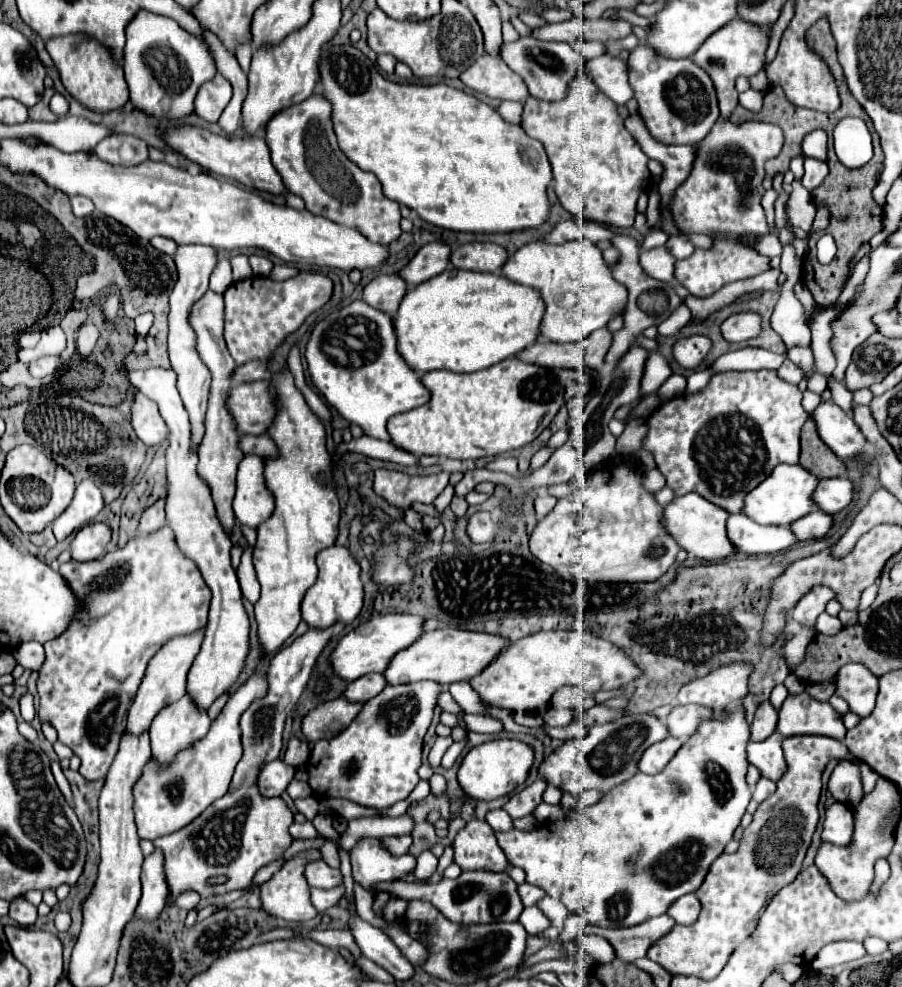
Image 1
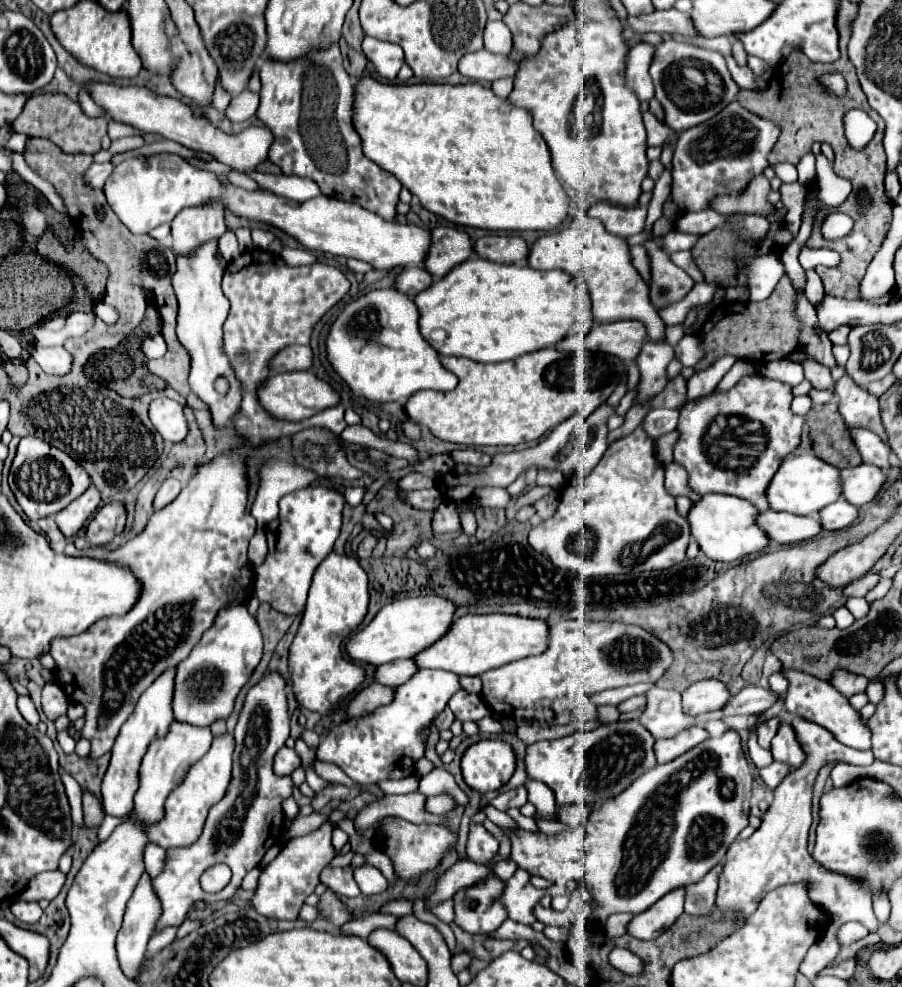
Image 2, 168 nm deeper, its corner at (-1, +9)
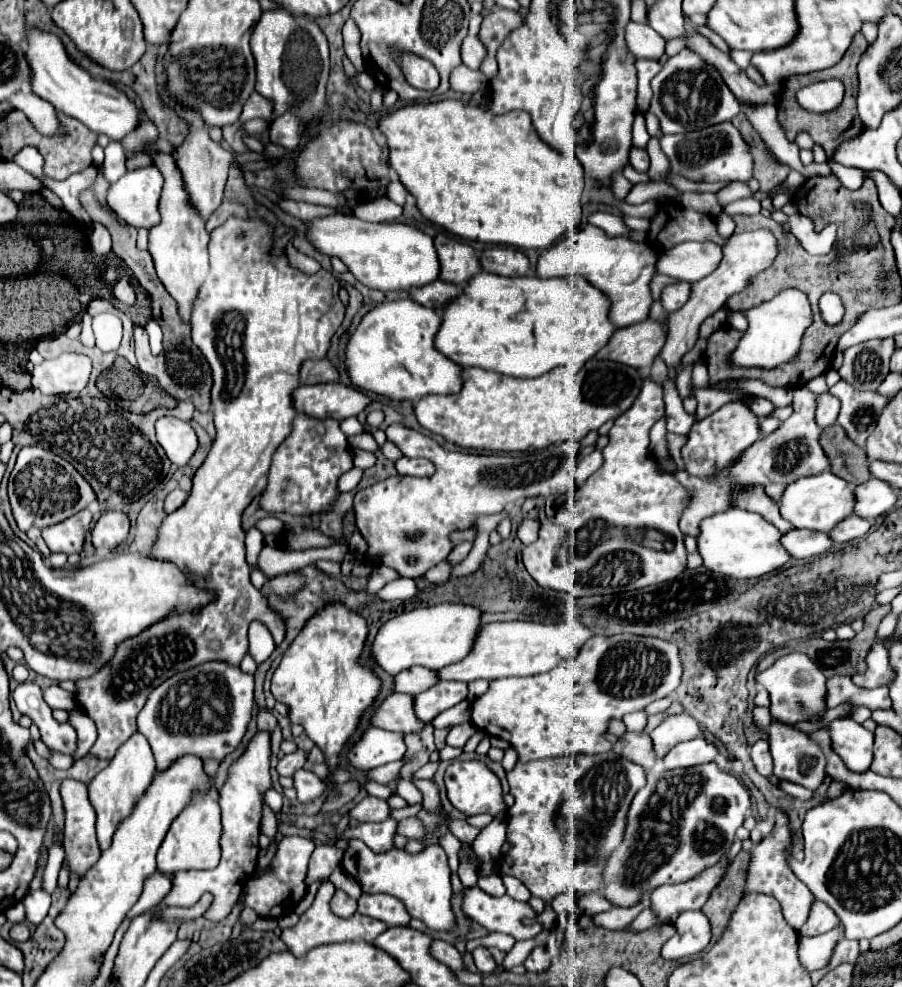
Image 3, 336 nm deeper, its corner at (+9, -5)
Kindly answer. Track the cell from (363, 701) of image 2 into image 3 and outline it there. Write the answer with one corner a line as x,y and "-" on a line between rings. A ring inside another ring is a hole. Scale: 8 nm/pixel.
393,693
389,695
381,707
377,709
377,713
373,715
373,725
387,729
387,731
395,731
395,733
419,733
423,731
423,727
427,723
423,723
413,709
413,695
405,695
405,693

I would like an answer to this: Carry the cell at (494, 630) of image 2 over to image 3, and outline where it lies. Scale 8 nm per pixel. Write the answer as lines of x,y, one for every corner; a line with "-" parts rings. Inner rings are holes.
507,621
489,623
479,631
473,651
459,663
443,667
439,671
441,679
451,681
475,681
475,679
501,679
501,677
527,677
551,671
559,659
573,659
579,649
593,637
593,631
581,621
561,621
561,623
533,623
533,621

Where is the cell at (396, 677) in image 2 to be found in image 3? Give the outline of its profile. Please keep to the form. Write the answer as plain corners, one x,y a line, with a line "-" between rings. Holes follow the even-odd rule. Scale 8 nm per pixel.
411,667
409,671
401,671
399,675
395,675
395,691
419,695
437,685
437,681
441,681
437,671
425,667

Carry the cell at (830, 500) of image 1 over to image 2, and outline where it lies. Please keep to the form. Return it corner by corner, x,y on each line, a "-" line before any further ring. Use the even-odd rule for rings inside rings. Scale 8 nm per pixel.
865,463
851,469
841,469
839,475
841,475
841,493
855,507
871,503
885,483
885,475
881,473
881,469

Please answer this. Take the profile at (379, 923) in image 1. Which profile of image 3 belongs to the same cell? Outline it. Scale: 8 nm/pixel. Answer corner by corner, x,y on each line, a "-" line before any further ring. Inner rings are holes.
435,939
433,945
431,945
431,953
433,953
435,959
439,959
445,965
449,965
453,971
463,971
465,969
465,963
463,963
461,953
453,945
449,945
445,941
437,941

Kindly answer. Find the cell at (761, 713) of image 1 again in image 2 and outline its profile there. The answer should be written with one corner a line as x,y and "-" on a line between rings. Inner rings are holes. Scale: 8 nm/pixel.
771,717
771,719
767,719
767,721
763,721
763,723
757,725
757,737
759,737
759,745
763,749
769,749
769,743
771,743
771,739
777,733
779,723
781,723
779,717

